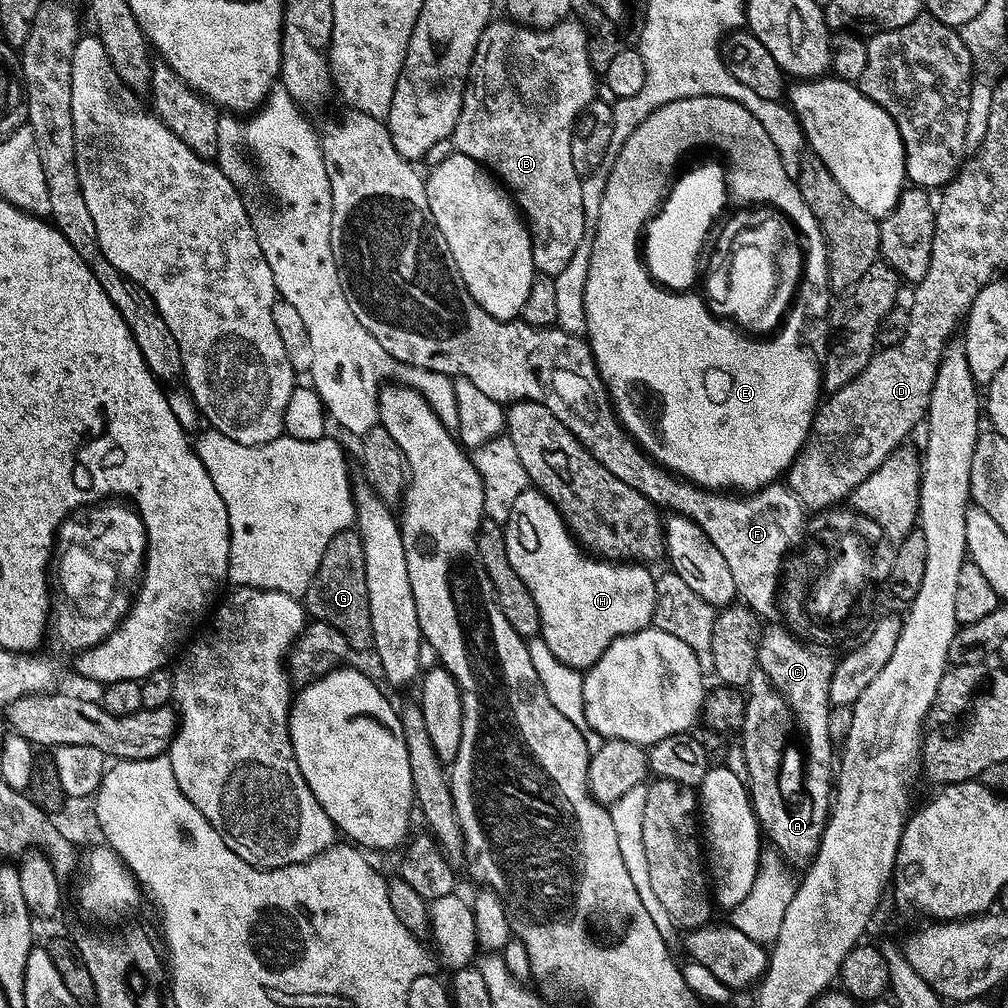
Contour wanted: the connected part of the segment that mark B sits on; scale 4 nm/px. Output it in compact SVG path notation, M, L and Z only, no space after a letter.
M497 19L488 25L472 59L468 82L464 85L462 114L454 137L455 151L483 164L516 201L532 235L534 266L541 276L555 278L570 266L578 246L586 242L590 222L582 206L583 179L574 170L570 142L576 122L597 99L598 73L592 69L588 53L588 34L583 24L565 22L553 28L525 28Z

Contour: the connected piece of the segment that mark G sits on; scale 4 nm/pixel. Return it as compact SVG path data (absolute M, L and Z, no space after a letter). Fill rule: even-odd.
M355 531L339 532L326 546L318 574L302 603L313 621L328 623L346 638L351 651L371 653L374 642L374 622L370 618L370 590L366 590L366 550L358 543Z

